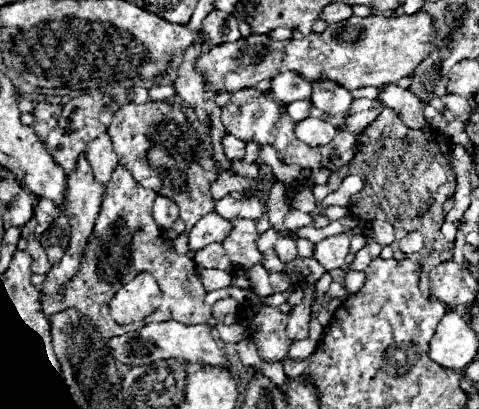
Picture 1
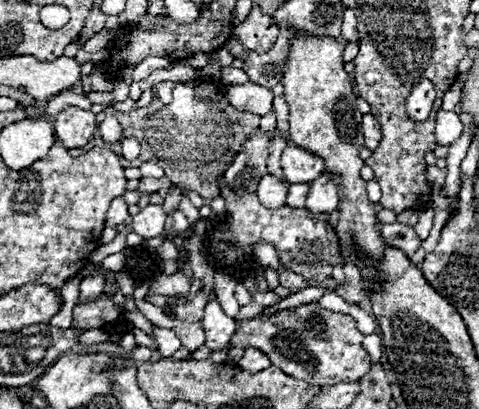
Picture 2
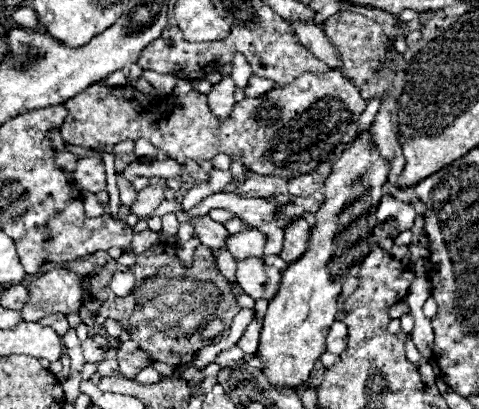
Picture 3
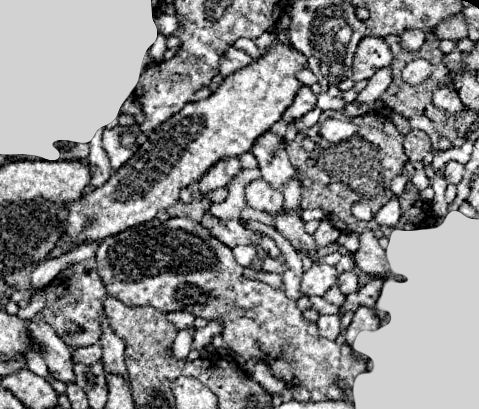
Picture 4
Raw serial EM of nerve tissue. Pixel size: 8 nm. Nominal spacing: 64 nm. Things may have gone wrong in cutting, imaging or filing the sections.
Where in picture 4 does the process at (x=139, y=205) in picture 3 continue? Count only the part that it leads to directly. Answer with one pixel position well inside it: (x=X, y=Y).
(x=316, y=280)

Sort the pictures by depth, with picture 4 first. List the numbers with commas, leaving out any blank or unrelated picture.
4, 3, 1, 2

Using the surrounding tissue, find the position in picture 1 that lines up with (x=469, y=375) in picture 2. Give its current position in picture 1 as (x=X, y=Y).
(x=70, y=15)

